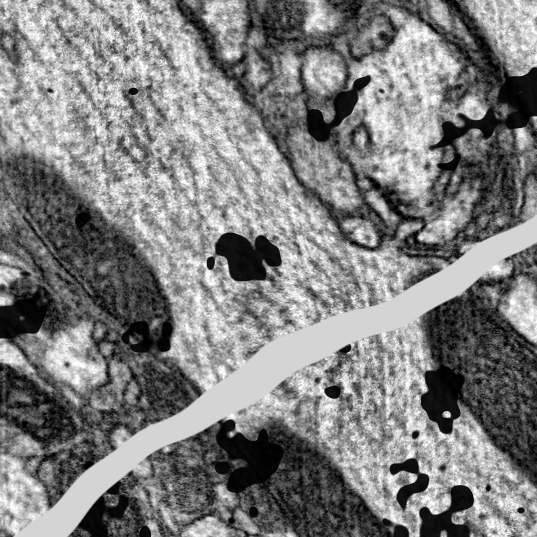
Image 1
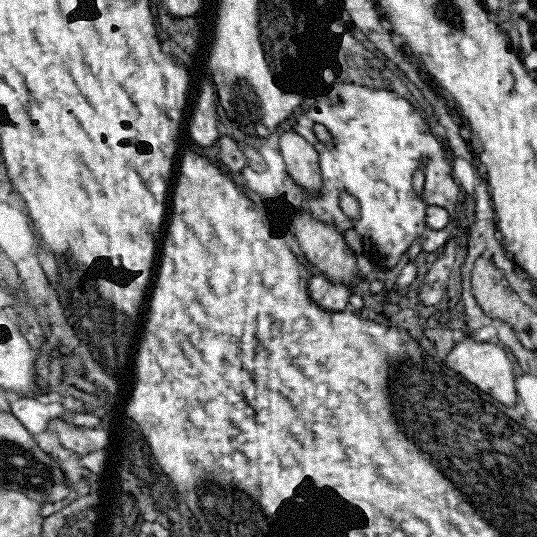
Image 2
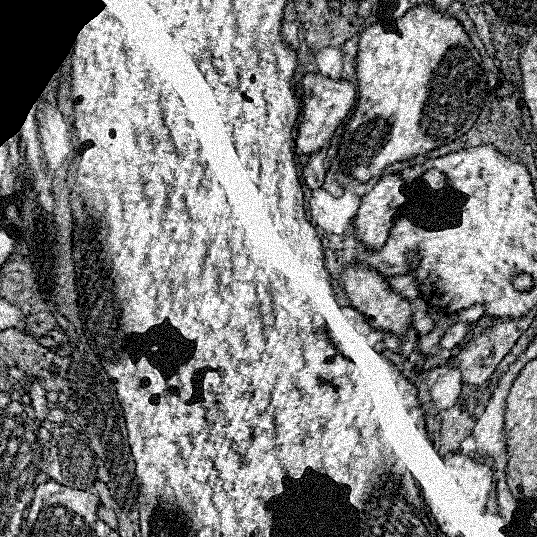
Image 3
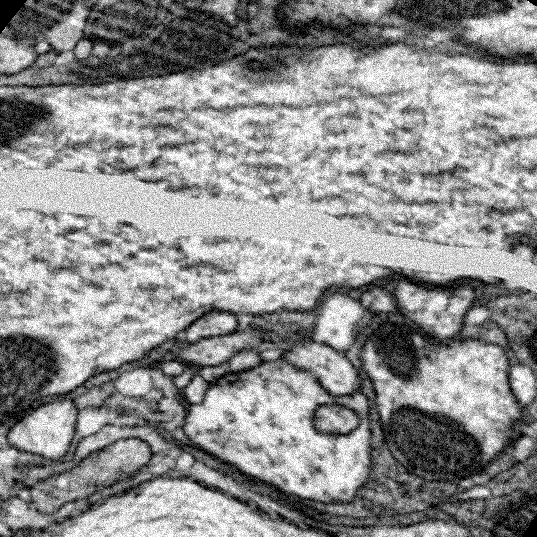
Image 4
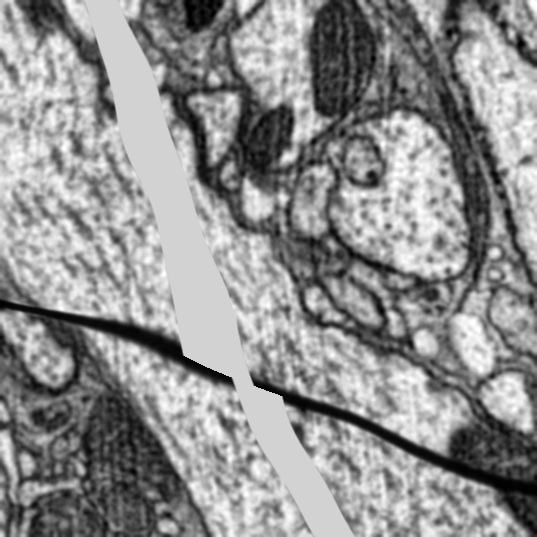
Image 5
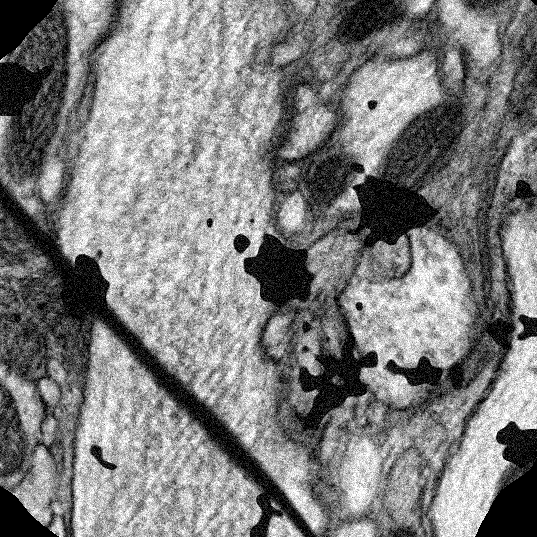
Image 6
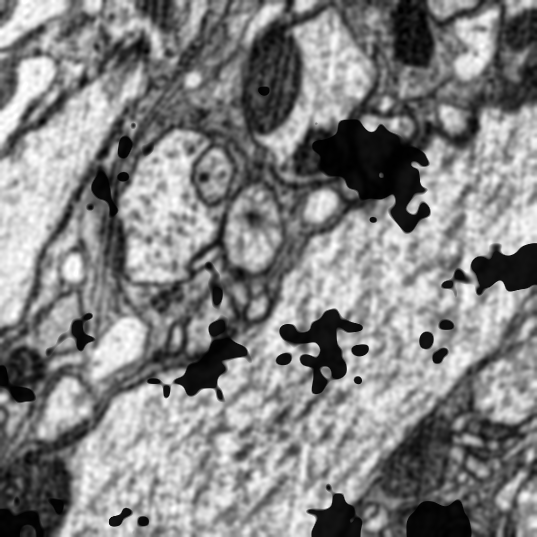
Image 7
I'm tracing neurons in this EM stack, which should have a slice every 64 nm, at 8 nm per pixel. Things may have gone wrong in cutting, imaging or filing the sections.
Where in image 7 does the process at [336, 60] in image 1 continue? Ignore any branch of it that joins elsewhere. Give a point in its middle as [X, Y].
[251, 234]

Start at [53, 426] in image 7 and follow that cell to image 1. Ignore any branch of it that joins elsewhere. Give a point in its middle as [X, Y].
[524, 304]

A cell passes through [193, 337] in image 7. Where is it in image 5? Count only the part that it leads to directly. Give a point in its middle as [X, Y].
[362, 307]

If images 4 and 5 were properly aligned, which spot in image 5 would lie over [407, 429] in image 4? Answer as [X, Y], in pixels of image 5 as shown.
[339, 80]

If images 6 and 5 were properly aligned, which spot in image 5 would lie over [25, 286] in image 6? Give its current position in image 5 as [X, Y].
[86, 449]

